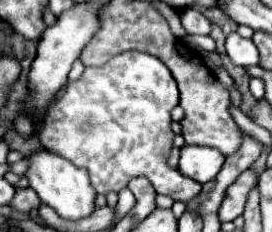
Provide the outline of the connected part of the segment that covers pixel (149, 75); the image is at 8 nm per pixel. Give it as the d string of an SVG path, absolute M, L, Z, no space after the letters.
M124 52L120 56L114 56L100 68L85 68L76 82L68 82L66 90L63 88L54 102L46 108L36 132L46 150L64 156L74 166L86 168L90 184L98 194L120 192L132 178L144 176L152 182L158 194L166 194L174 201L188 203L200 193L202 185L192 178L186 178L182 172L167 163L174 140L174 132L170 128L170 112L174 106L178 106L178 100L180 92L176 80L172 78L164 62L146 52Z

